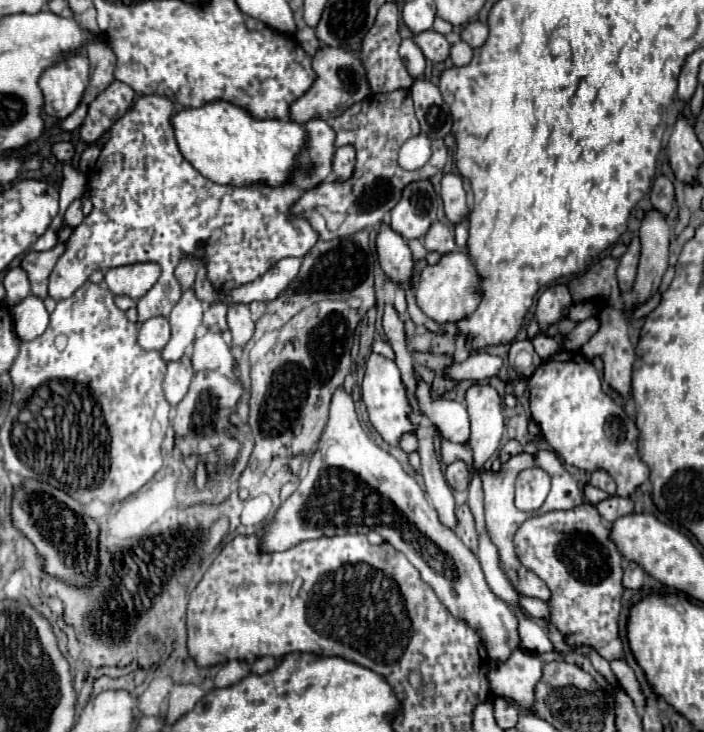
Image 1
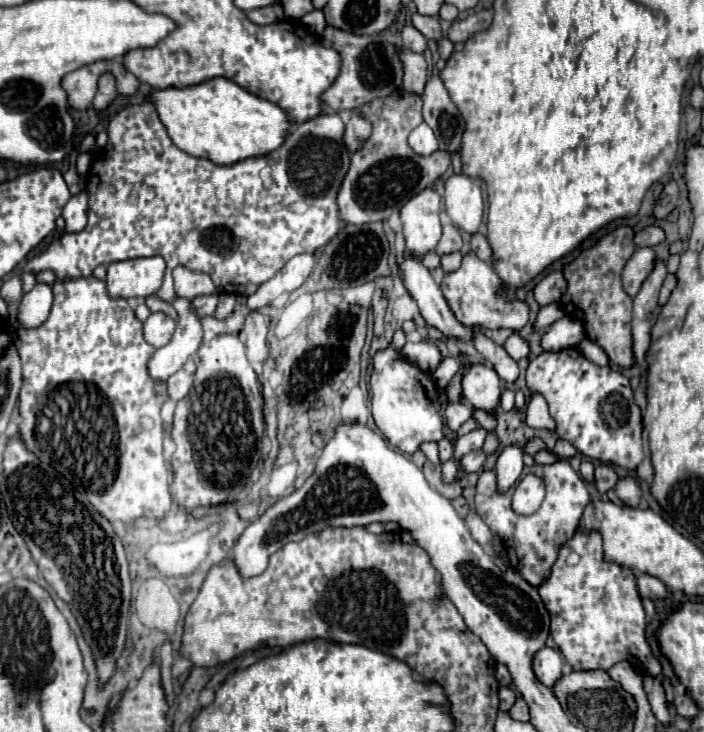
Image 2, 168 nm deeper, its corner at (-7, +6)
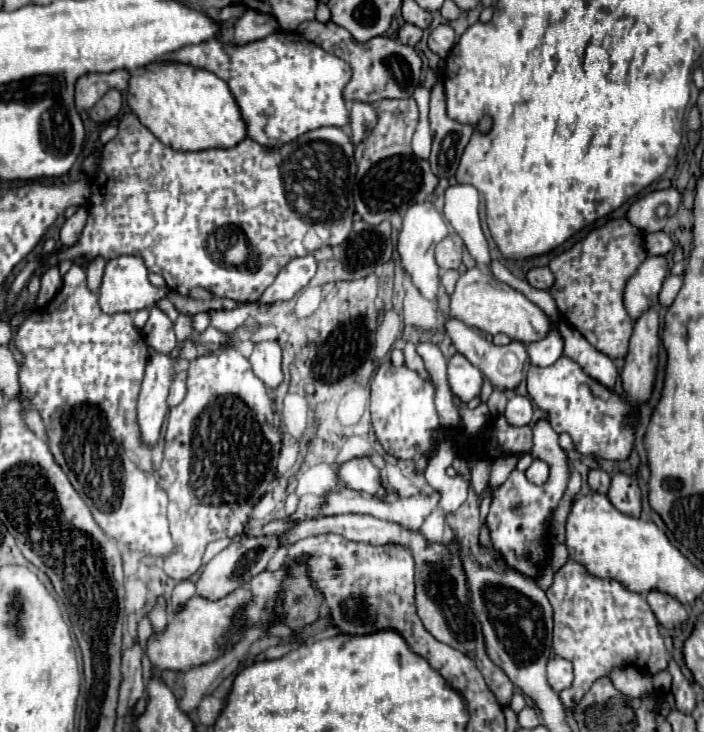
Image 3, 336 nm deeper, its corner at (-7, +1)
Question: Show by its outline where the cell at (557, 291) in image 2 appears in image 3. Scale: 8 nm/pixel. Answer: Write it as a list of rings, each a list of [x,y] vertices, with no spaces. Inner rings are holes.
[[[530,268],[526,272],[526,280],[534,286],[534,288],[540,288],[540,290],[548,290],[552,284],[554,284],[554,276],[550,272],[550,268]]]

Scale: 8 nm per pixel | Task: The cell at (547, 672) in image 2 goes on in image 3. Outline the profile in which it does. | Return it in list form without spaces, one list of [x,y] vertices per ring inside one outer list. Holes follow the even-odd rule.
[[[552,658],[548,662],[548,684],[560,692],[572,684],[572,662],[564,658]]]

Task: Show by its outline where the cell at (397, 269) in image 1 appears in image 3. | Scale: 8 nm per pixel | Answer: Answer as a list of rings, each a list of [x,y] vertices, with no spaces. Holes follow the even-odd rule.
[[[448,320],[446,322],[446,334],[450,336],[454,348],[464,354],[476,368],[480,368],[484,372],[484,376],[492,382],[494,388],[506,392],[506,390],[516,390],[518,384],[524,378],[524,364],[528,360],[524,344],[522,342],[510,342],[508,346],[496,346],[492,344],[488,338],[484,338],[480,334],[480,330],[470,328],[466,324],[462,324],[460,320]]]

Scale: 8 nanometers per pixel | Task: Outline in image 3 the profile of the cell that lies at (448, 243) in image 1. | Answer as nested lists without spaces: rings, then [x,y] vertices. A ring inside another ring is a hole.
[[[448,236],[436,246],[436,262],[442,270],[458,268],[462,264],[462,248],[454,244],[454,240]]]

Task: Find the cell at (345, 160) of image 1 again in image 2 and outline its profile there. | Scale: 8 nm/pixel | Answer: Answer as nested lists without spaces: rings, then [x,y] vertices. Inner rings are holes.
[[[352,111],[352,117],[346,123],[346,133],[344,133],[346,149],[350,153],[356,153],[356,149],[360,149],[364,145],[364,141],[368,139],[370,129],[372,129],[370,123],[364,117],[360,117],[356,111]]]

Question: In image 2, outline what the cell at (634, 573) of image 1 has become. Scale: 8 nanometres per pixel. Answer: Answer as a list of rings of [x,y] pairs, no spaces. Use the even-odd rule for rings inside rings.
[[[646,573],[638,575],[638,591],[642,597],[648,597],[648,599],[658,599],[658,597],[666,595],[664,583],[652,575],[646,575]]]

